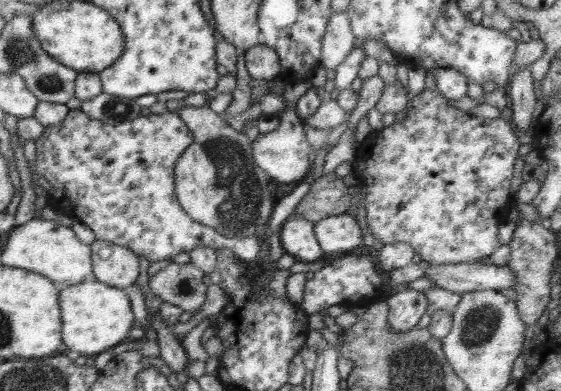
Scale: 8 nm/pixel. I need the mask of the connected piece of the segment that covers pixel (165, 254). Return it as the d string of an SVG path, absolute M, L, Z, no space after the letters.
M73 109L63 122L47 126L43 135L35 141L35 168L53 187L50 192L53 209L87 225L96 240L127 247L137 256L145 257L149 265L159 261L173 262L175 256L189 253L199 246L215 251L229 249L245 262L256 262L261 251L257 235L243 239L225 237L216 229L193 221L178 202L174 187L175 162L191 144L193 135L174 112L168 111L163 115L151 113L147 117L113 126L89 118L81 109Z

